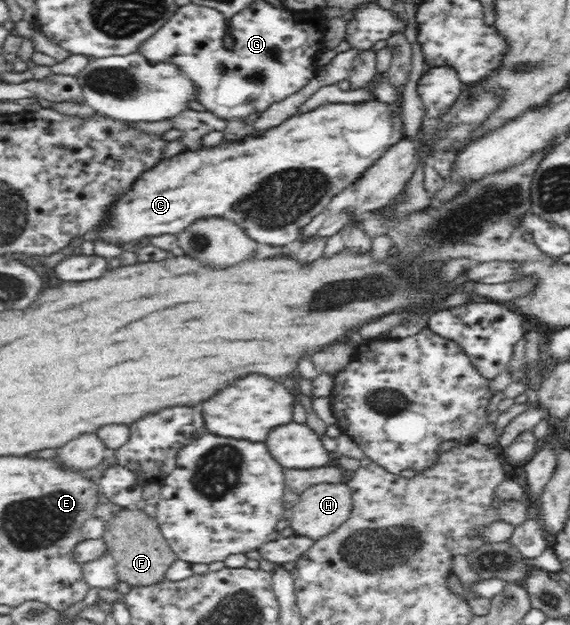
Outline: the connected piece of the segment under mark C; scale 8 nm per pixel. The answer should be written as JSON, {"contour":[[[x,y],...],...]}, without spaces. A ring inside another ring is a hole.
{"contour":[[[378,99],[363,104],[323,104],[313,112],[289,118],[277,128],[256,132],[257,136],[247,135],[236,141],[226,141],[225,146],[213,145],[213,148],[200,145],[197,150],[161,160],[154,168],[143,172],[129,190],[113,199],[103,220],[93,229],[101,242],[134,244],[151,236],[179,234],[203,218],[223,216],[245,230],[255,242],[275,246],[297,242],[302,239],[305,226],[317,219],[333,196],[353,184],[389,146],[403,138],[402,118],[400,114],[392,114],[388,106]]]}

